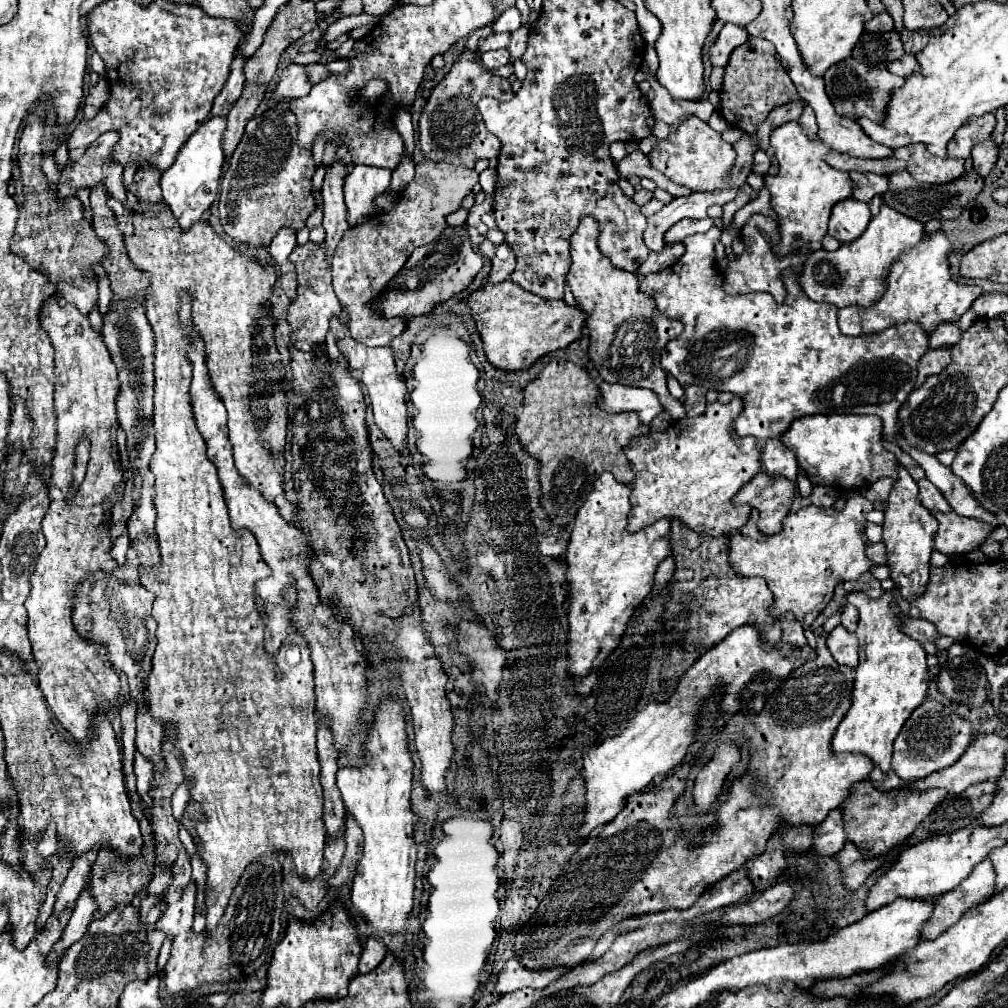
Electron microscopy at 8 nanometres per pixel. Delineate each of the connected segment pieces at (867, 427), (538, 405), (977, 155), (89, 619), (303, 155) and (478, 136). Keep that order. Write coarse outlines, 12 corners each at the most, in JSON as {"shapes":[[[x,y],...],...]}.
{"shapes":[[[817,414],[783,434],[811,482],[897,478],[877,416]],[[551,360],[515,434],[567,526],[593,482],[633,482],[633,412],[599,408],[587,368]],[[991,136],[973,146],[973,166],[985,178],[997,162]],[[157,542],[77,586],[73,624],[141,688],[157,644],[141,566]],[[283,98],[221,180],[231,238],[269,246],[315,210],[311,150]],[[463,50],[433,88],[419,144],[435,162],[497,158],[477,100],[511,82]]]}

